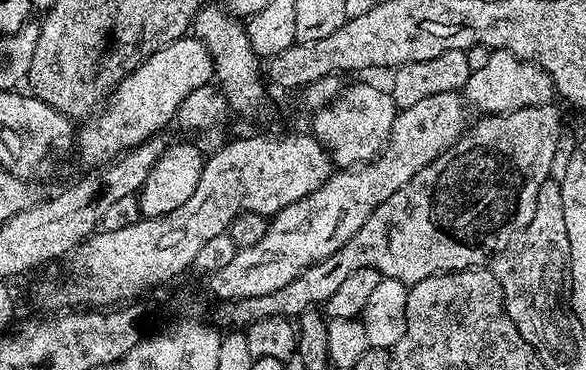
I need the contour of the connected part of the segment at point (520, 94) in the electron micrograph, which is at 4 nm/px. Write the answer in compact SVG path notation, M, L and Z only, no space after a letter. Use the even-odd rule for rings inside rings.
M493 50L490 51L487 62L481 70L470 72L463 96L472 107L474 104L478 108L478 113L496 114L523 110L527 106L548 104L554 99L555 89L549 75L533 61L521 60L510 52Z

